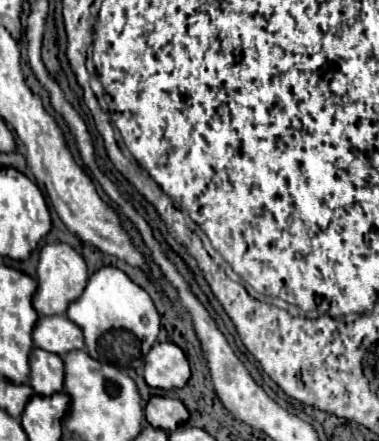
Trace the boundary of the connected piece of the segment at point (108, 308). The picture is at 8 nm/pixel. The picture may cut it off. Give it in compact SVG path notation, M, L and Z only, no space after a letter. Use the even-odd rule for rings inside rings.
M104 266L90 276L88 286L84 288L82 296L70 304L68 318L82 328L84 342L86 342L88 354L92 358L96 358L98 362L114 364L118 368L128 366L124 370L128 370L130 376L136 380L142 398L148 400L154 394L154 390L144 382L144 356L156 342L156 336L160 330L160 316L156 312L152 298L138 284L134 284L122 270ZM131 298L146 298L146 304L125 302L125 299ZM108 330L112 330L112 332L108 332ZM146 340L148 340L148 346L146 346L148 350L144 350ZM132 358L134 358L134 362L132 362Z

